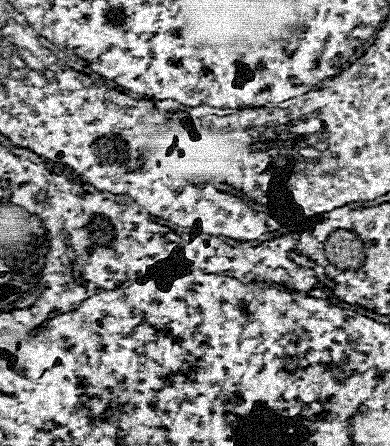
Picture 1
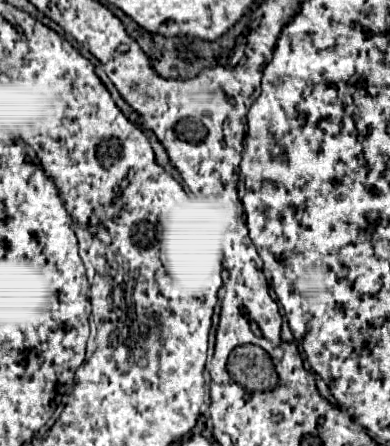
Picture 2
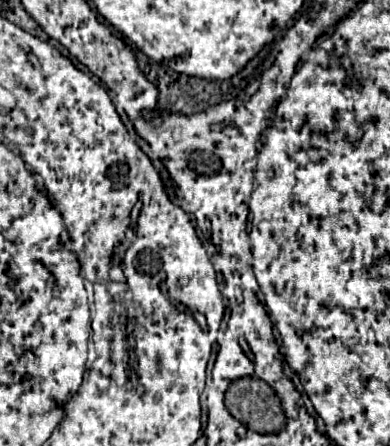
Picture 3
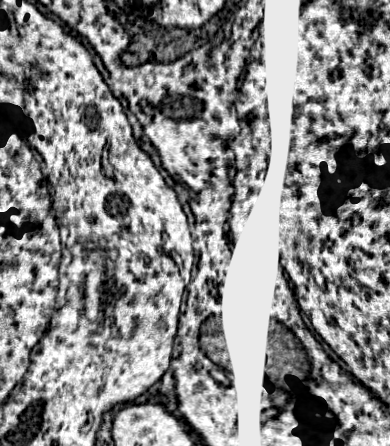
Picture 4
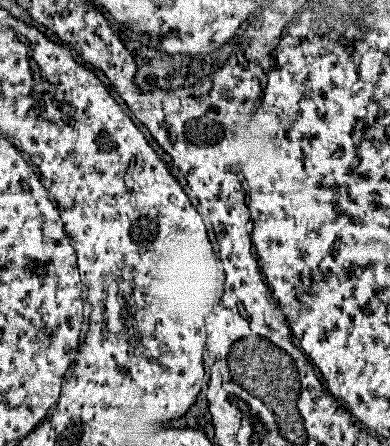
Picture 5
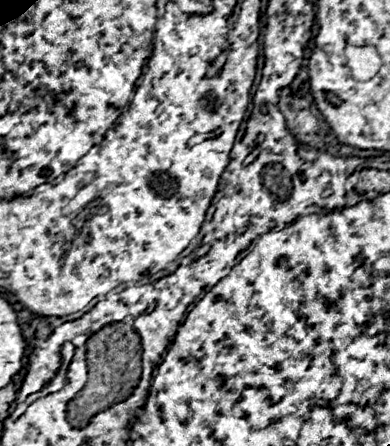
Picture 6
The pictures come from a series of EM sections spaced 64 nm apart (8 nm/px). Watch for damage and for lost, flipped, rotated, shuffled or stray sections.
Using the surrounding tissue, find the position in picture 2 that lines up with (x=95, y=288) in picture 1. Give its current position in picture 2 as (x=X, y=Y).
(x=241, y=114)

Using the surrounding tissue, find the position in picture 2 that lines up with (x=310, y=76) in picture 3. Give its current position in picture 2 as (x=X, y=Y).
(x=296, y=38)

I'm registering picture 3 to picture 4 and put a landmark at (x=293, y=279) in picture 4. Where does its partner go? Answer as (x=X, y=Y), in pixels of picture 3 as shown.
(x=283, y=336)

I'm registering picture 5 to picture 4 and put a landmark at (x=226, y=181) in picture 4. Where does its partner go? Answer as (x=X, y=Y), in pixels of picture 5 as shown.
(x=241, y=204)

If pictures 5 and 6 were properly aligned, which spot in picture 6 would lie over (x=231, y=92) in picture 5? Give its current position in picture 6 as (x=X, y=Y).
(x=324, y=180)

